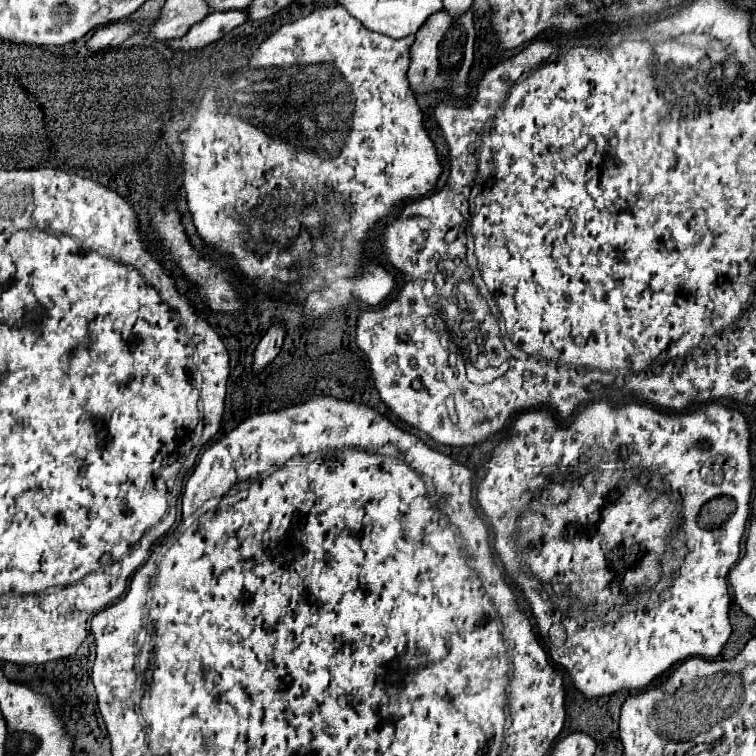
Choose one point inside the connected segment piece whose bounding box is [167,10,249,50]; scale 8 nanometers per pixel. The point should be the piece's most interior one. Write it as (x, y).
(217, 24)

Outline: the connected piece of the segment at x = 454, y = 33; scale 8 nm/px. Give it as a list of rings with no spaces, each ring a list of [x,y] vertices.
[[[439,10],[429,16],[423,28],[415,34],[415,44],[411,46],[411,66],[409,66],[409,84],[415,92],[429,90],[449,90],[455,96],[467,96],[467,74],[473,64],[473,44],[475,44],[475,28],[473,28],[473,10],[453,18],[449,12]]]

